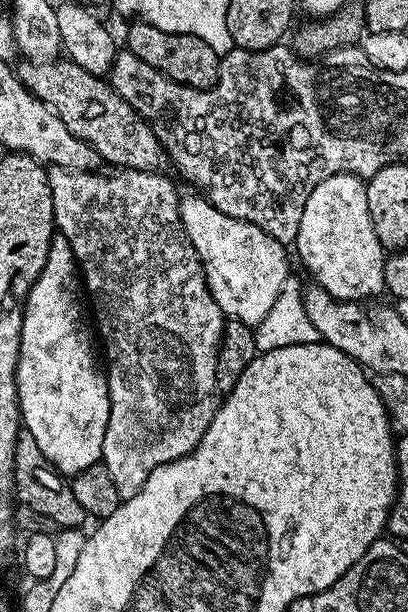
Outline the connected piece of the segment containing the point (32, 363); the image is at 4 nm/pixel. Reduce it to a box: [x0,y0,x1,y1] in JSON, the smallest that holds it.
[16,238,110,477]

